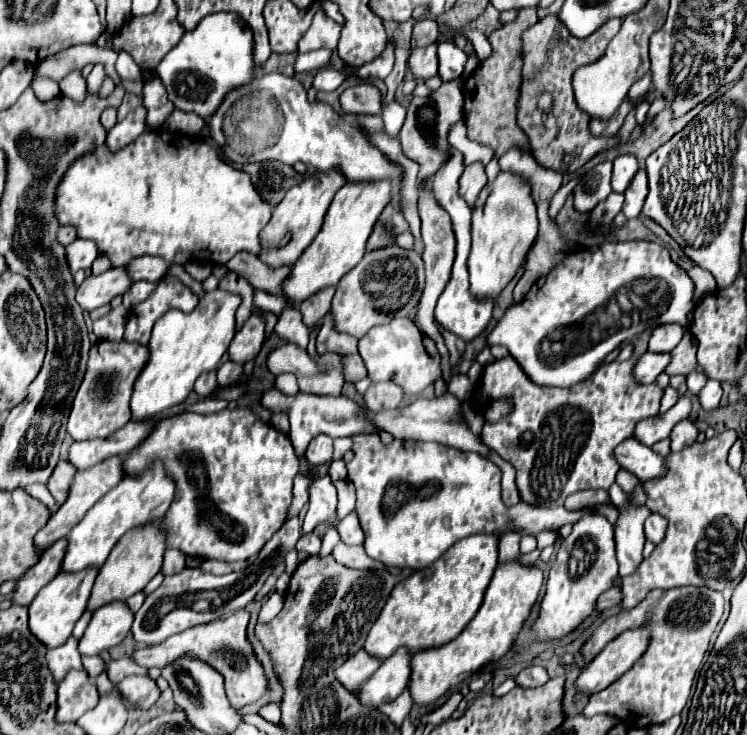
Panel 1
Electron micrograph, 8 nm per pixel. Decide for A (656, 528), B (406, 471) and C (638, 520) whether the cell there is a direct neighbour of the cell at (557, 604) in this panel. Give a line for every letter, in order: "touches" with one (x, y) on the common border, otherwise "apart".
A: apart
B: touches (584, 516)
C: touches (615, 552)

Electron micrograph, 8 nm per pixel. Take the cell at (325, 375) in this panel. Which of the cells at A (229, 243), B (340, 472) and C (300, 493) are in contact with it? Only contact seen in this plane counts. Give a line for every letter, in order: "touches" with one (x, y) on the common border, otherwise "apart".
A: apart
B: apart
C: apart

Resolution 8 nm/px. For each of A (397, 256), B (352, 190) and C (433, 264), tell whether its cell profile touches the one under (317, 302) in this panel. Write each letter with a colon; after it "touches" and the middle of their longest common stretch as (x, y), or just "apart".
A: touches (331, 300)
B: touches (313, 294)
C: apart

